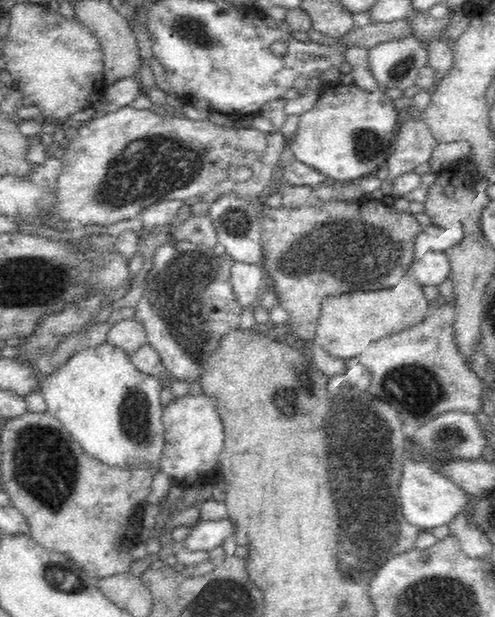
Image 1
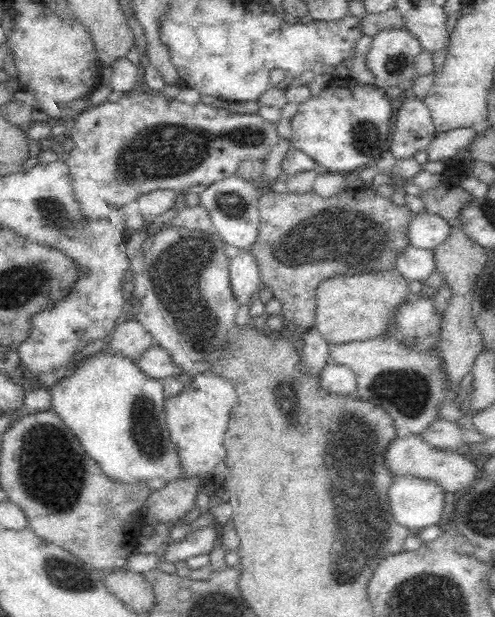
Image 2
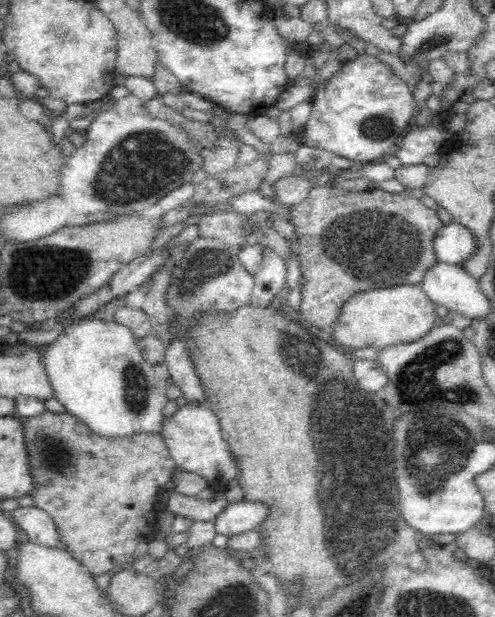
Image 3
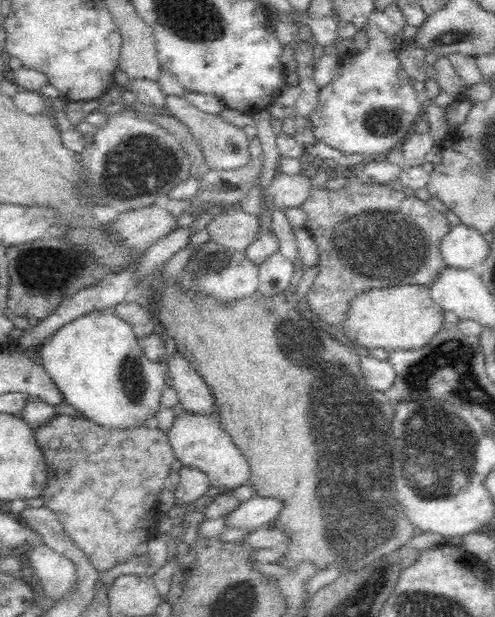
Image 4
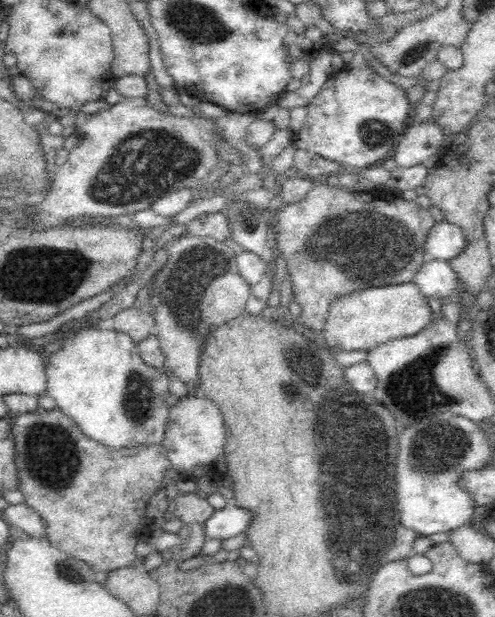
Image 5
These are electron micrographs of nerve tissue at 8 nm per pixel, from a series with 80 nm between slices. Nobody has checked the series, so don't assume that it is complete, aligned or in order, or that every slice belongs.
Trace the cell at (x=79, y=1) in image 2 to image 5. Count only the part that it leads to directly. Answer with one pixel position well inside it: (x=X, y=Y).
(x=131, y=47)

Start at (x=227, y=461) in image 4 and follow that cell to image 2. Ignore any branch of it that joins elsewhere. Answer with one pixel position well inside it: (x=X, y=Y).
(x=202, y=422)

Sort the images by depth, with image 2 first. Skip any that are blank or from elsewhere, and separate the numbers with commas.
2, 1, 5, 3, 4

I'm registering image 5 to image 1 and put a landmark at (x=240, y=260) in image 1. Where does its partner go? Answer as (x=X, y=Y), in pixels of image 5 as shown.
(x=244, y=253)

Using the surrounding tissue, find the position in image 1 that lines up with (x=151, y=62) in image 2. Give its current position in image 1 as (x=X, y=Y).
(x=150, y=76)

